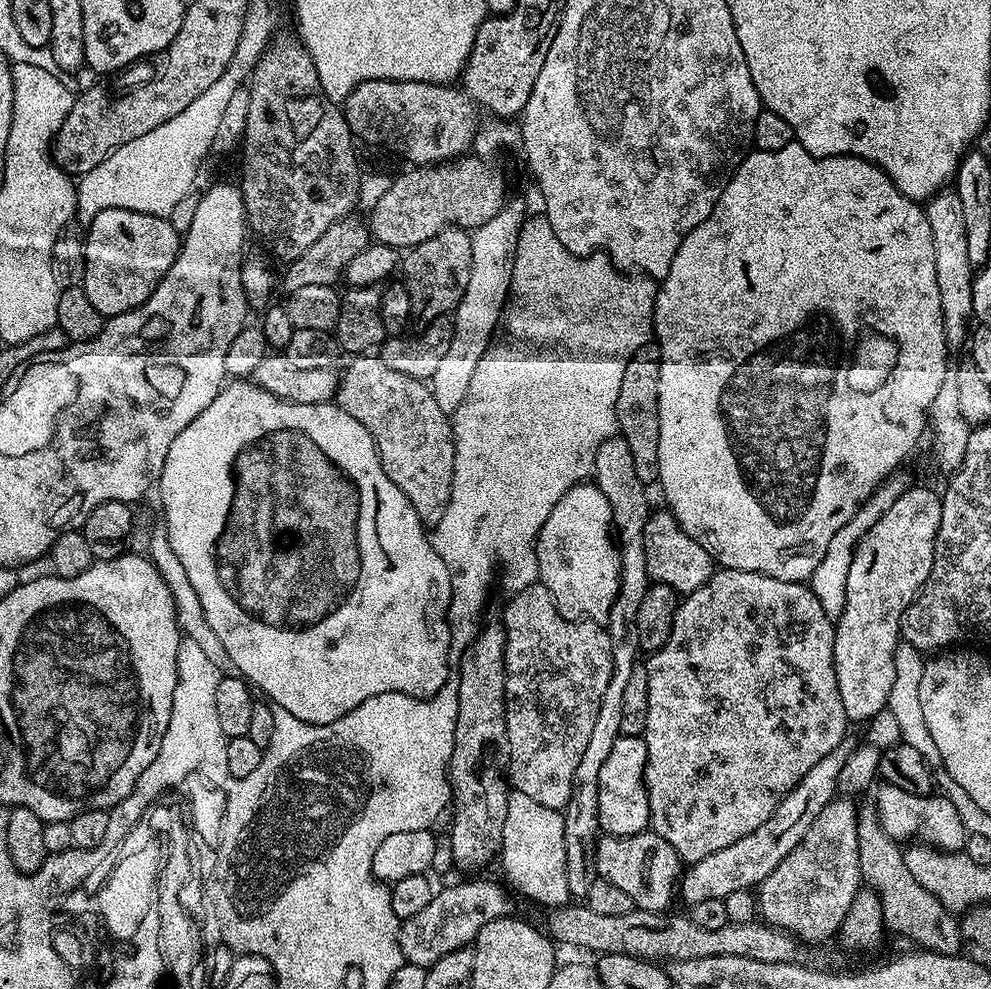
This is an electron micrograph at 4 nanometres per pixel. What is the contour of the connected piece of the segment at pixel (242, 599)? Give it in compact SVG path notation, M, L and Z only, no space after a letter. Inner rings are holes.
M233 379L231 382L225 383L224 387L220 389L218 398L214 398L214 402L210 402L210 406L206 406L206 410L202 410L202 414L198 414L198 418L194 418L194 422L190 422L190 426L186 426L186 430L182 430L182 434L178 434L178 438L174 438L174 443L171 444L164 459L162 474L158 481L159 488L160 504L164 507L162 526L168 532L170 546L174 550L174 554L178 554L178 562L182 562L182 566L186 566L186 578L190 578L190 586L194 586L194 591L198 594L199 601L202 602L202 611L206 614L207 621L210 622L210 626L218 634L218 639L226 648L226 654L229 655L235 671L247 680L253 689L259 690L261 688L269 696L265 697L275 707L290 710L290 714L294 714L294 718L307 724L329 724L350 714L350 710L354 710L359 704L366 702L366 698L374 698L374 694L401 692L427 698L435 696L437 690L449 683L448 656L451 657L453 651L452 628L448 625L448 603L452 597L452 591L450 590L450 574L446 570L446 562L442 562L442 558L438 558L429 533L426 531L426 525L418 518L410 498L406 498L406 494L402 494L402 490L398 490L398 486L394 486L394 482L390 482L386 470L382 470L382 462L380 455L376 452L374 438L370 438L366 426L362 426L362 422L358 422L358 418L350 418L350 414L346 414L346 410L342 410L335 402L294 404L288 400L278 399L266 389L258 387L257 384L251 383L247 379Z

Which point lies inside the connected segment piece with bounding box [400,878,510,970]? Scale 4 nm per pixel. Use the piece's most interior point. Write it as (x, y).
(454, 916)

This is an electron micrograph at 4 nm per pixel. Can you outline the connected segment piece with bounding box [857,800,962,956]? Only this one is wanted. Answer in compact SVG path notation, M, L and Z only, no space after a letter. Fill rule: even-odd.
M873 801L863 802L857 807L858 812L858 858L859 870L863 883L879 898L882 906L885 929L897 932L900 936L909 936L917 949L925 952L937 952L943 956L955 956L962 948L960 921L953 913L947 912L923 886L914 882L914 874L906 870L904 853L899 841L886 833L882 826L877 806Z

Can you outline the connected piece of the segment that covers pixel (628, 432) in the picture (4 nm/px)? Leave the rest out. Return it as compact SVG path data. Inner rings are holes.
M655 342L643 344L626 362L622 387L618 389L616 426L624 437L630 454L634 454L634 471L645 486L657 483L658 470L658 378L660 377L660 346Z

